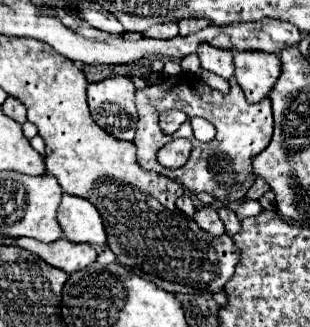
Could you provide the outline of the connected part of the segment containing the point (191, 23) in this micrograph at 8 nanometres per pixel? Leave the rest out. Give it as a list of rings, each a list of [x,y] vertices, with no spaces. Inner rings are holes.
[[[202,17],[182,19],[182,21],[178,23],[178,27],[180,27],[180,35],[190,35],[190,33],[196,33],[196,31],[200,31],[200,29],[204,29],[204,27],[208,27],[208,25],[212,25],[212,21],[202,19]]]

